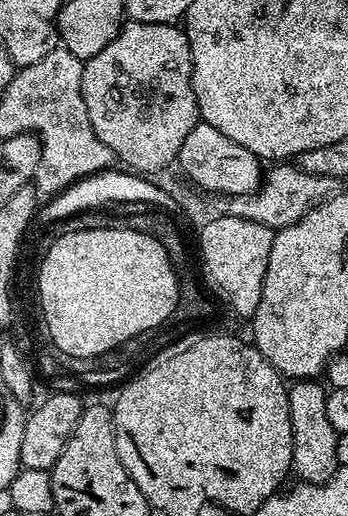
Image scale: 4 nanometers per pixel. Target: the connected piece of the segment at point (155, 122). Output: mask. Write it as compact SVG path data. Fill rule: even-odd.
M128 20L110 46L105 46L99 54L94 54L94 58L84 61L80 81L86 114L94 134L98 134L119 163L120 160L124 163L121 165L125 169L136 174L159 174L177 163L186 134L190 134L200 120L192 85L190 42L183 27Z

